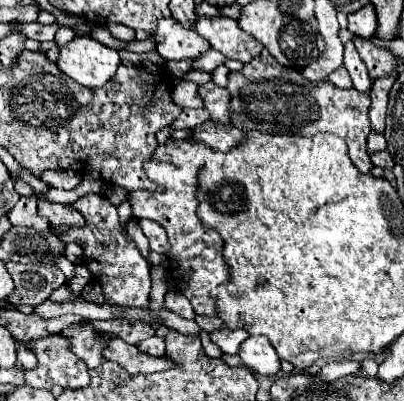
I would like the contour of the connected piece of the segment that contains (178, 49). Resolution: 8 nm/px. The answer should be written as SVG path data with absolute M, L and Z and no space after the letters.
M173 17L159 19L153 39L157 45L157 53L167 61L195 59L211 47L203 37L199 37L195 29L181 27Z

